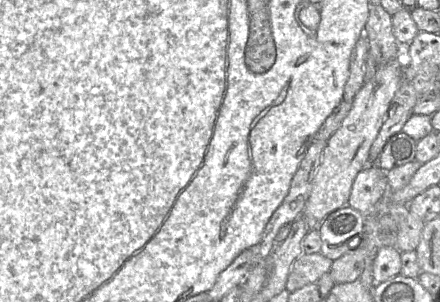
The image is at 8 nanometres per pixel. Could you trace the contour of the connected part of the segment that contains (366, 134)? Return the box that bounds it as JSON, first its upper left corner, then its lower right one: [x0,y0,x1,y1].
[303,59,402,229]

